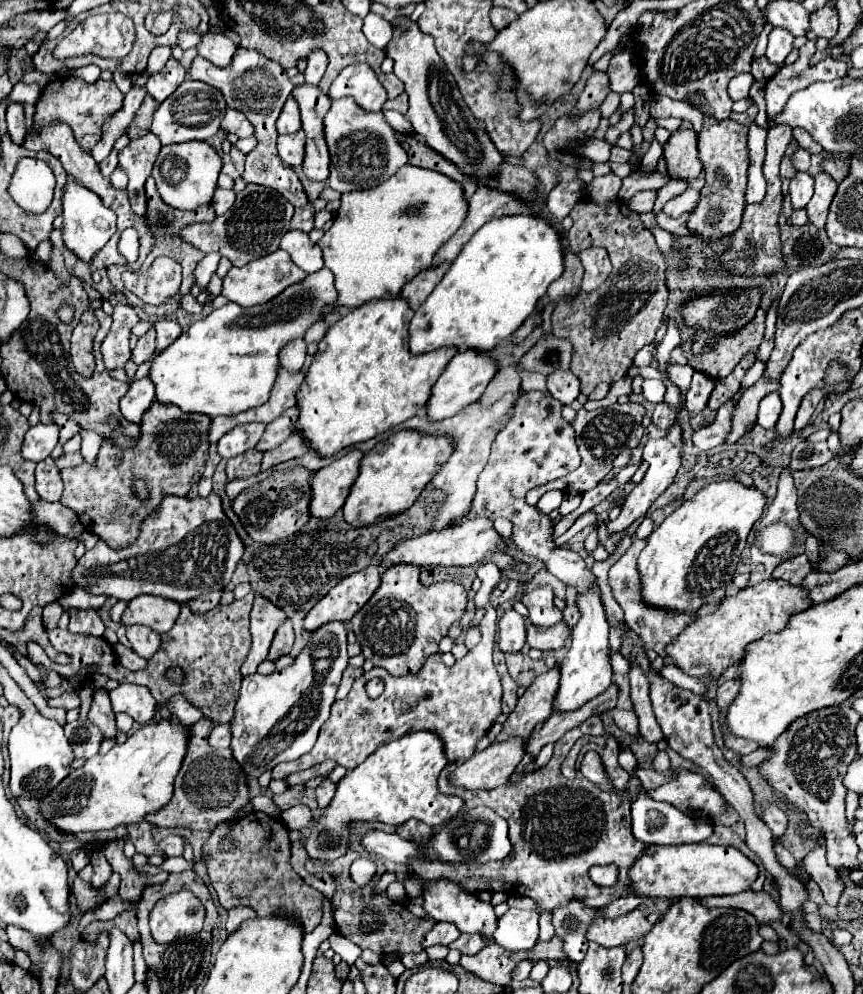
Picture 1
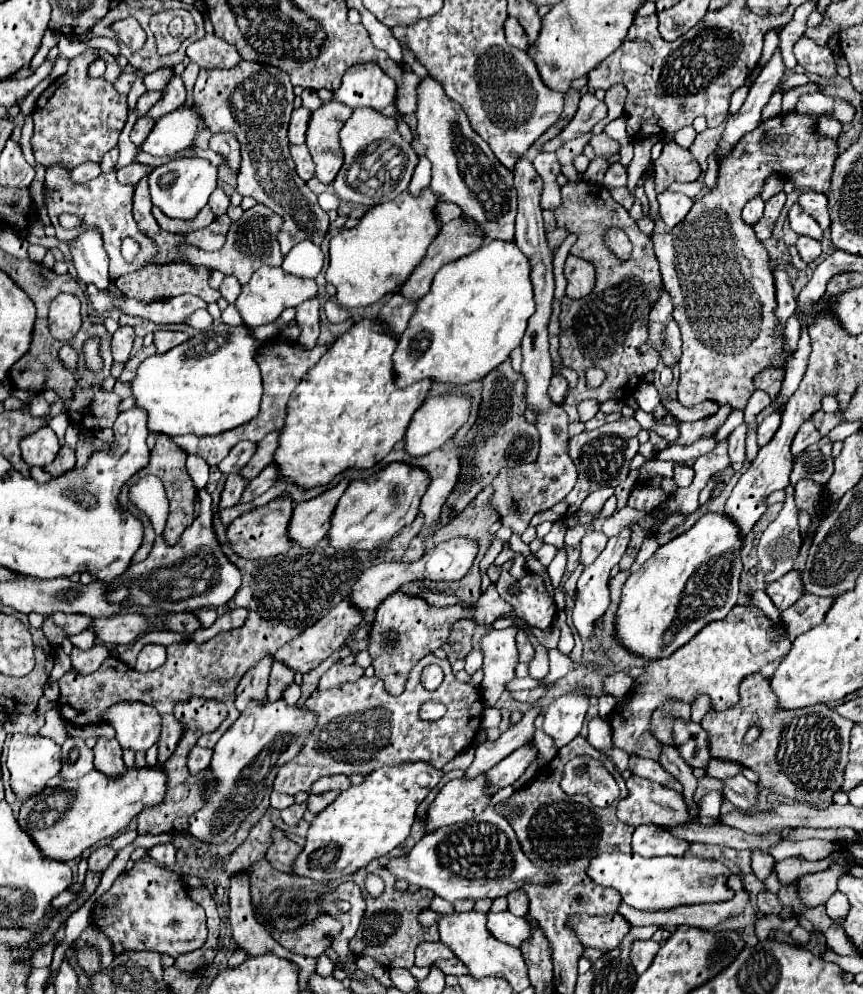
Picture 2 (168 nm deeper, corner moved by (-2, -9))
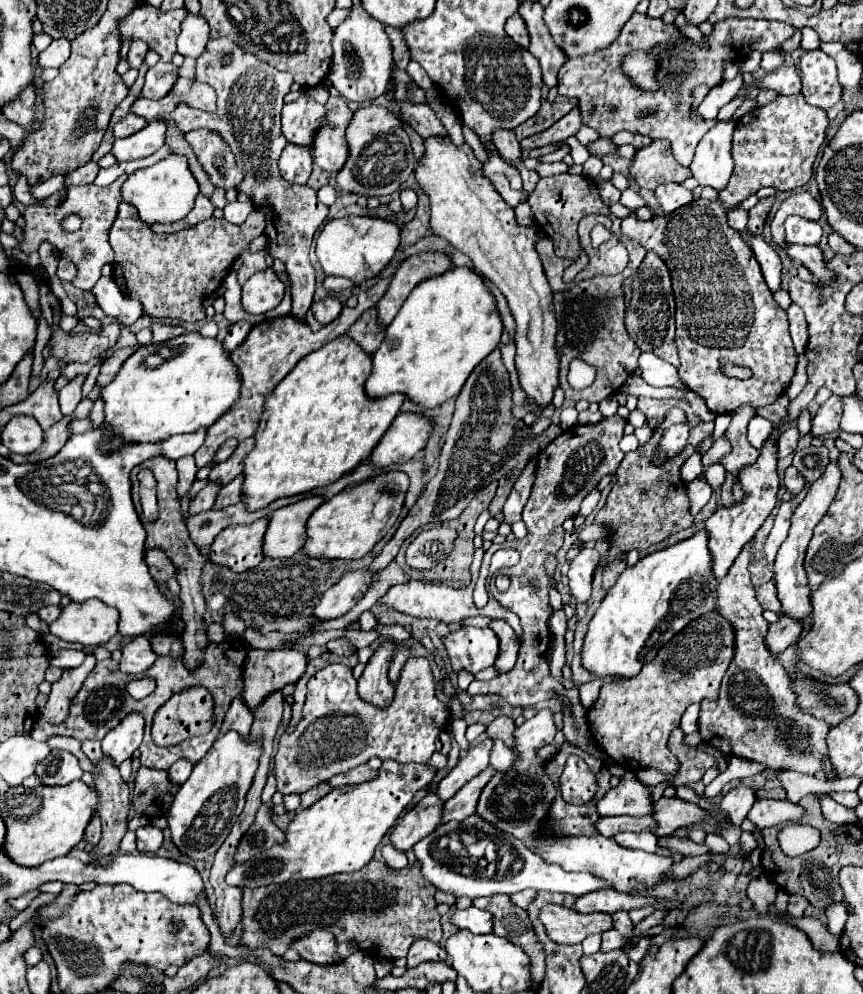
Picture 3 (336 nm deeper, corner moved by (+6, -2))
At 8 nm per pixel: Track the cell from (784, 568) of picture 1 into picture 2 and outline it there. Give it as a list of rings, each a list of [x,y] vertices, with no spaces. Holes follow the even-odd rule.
[[[789,571],[781,579],[769,583],[767,595],[775,603],[779,611],[791,607],[801,595],[803,595],[803,583],[801,583],[801,573],[799,571]]]

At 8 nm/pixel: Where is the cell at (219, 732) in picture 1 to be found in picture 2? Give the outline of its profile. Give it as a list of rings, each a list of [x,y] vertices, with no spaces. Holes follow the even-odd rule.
[[[193,745],[189,755],[187,755],[187,769],[189,769],[189,773],[197,775],[199,771],[207,769],[209,761],[211,761],[211,753],[213,753],[211,749],[203,749],[199,745]]]

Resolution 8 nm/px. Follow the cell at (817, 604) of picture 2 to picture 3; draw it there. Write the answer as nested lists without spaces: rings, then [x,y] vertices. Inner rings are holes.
[[[779,614],[779,620],[775,624],[769,624],[767,632],[767,646],[771,654],[783,652],[787,646],[795,644],[801,634],[801,622],[795,622],[793,618]]]

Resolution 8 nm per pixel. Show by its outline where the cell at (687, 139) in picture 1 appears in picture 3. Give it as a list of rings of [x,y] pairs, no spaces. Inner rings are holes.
[[[653,140],[649,146],[641,148],[629,170],[637,184],[649,190],[655,190],[665,182],[683,182],[691,176],[691,170],[681,166],[671,154],[671,144],[667,140]]]

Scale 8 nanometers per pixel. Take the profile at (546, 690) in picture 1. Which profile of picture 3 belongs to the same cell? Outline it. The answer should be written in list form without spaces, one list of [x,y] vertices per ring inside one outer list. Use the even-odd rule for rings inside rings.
[[[485,738],[477,746],[469,750],[469,754],[459,760],[459,764],[439,782],[437,794],[441,800],[449,800],[463,784],[467,784],[471,778],[475,778],[479,772],[483,772],[489,766],[489,756],[491,756],[493,740]]]

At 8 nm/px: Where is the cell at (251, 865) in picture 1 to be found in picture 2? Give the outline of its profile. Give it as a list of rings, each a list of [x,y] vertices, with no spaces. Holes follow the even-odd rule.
[[[321,915],[313,925],[305,925],[301,929],[287,933],[277,933],[277,931],[269,933],[291,953],[317,959],[333,945],[333,939],[339,935],[339,931],[341,931],[339,921],[335,921],[331,915]]]

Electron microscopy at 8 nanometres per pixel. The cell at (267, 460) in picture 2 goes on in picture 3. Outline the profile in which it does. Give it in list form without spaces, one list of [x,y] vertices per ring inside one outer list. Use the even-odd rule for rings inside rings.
[[[253,436],[247,438],[247,440],[243,440],[243,442],[239,442],[237,450],[233,452],[233,456],[231,456],[229,460],[225,460],[225,462],[221,462],[221,464],[215,464],[215,466],[211,468],[209,480],[219,482],[219,484],[223,484],[223,486],[229,484],[235,476],[239,476],[239,474],[243,472],[243,460],[245,460],[245,456],[251,452],[253,446],[255,446],[255,438],[253,438]]]

